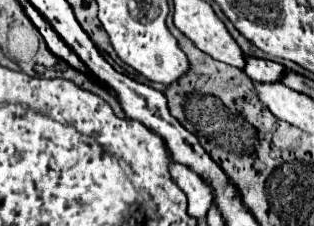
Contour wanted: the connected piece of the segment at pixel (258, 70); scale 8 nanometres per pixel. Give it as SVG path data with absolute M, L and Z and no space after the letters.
M247 58L245 74L247 74L253 82L271 84L271 82L281 82L281 80L283 80L283 76L287 74L287 68L285 68L285 66L281 66L281 64L271 62L271 60Z

